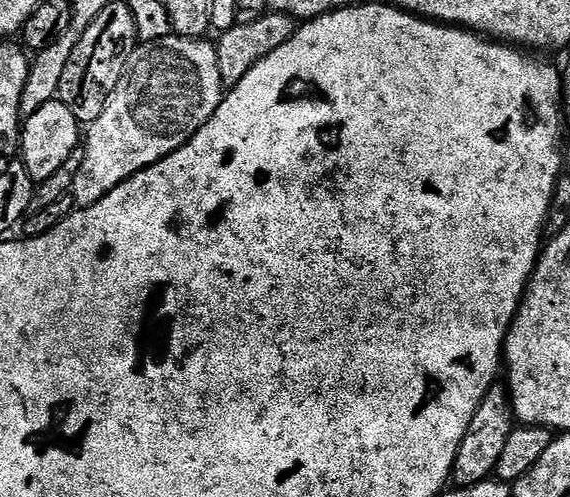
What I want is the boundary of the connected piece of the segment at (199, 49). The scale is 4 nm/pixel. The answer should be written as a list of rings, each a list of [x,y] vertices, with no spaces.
[[[174,34],[162,40],[138,43],[125,69],[125,77],[109,96],[103,114],[99,114],[95,123],[88,125],[83,140],[83,166],[79,166],[79,174],[75,174],[71,193],[78,205],[88,206],[99,202],[111,190],[115,190],[115,186],[130,180],[136,172],[158,164],[183,147],[211,119],[223,99],[223,79],[216,47],[209,42],[205,38]]]

